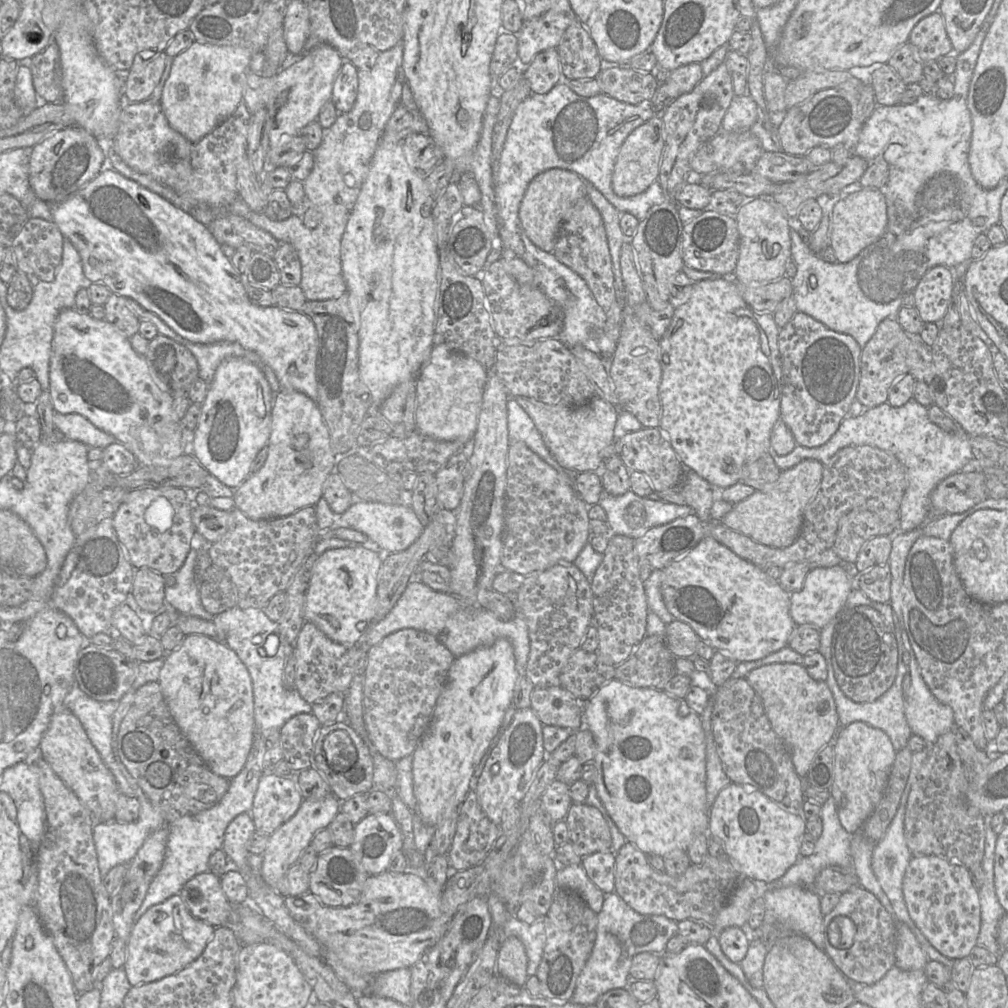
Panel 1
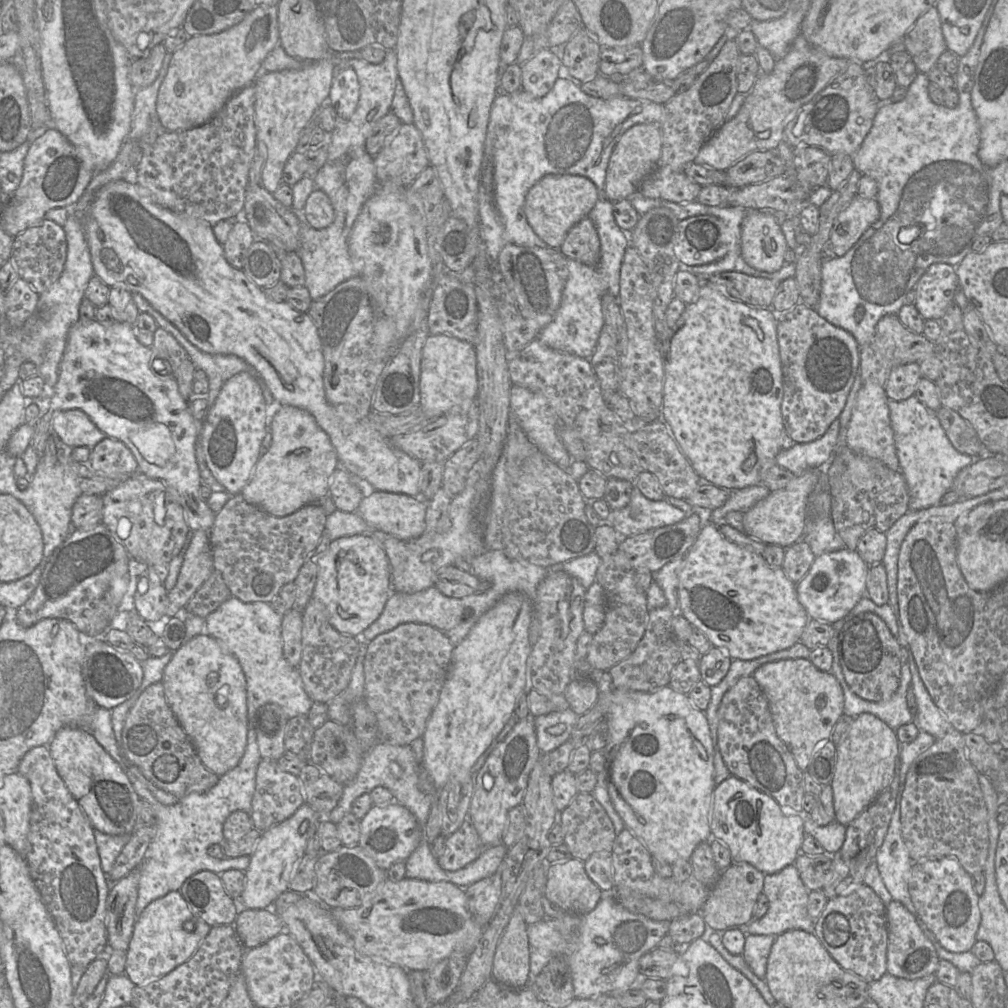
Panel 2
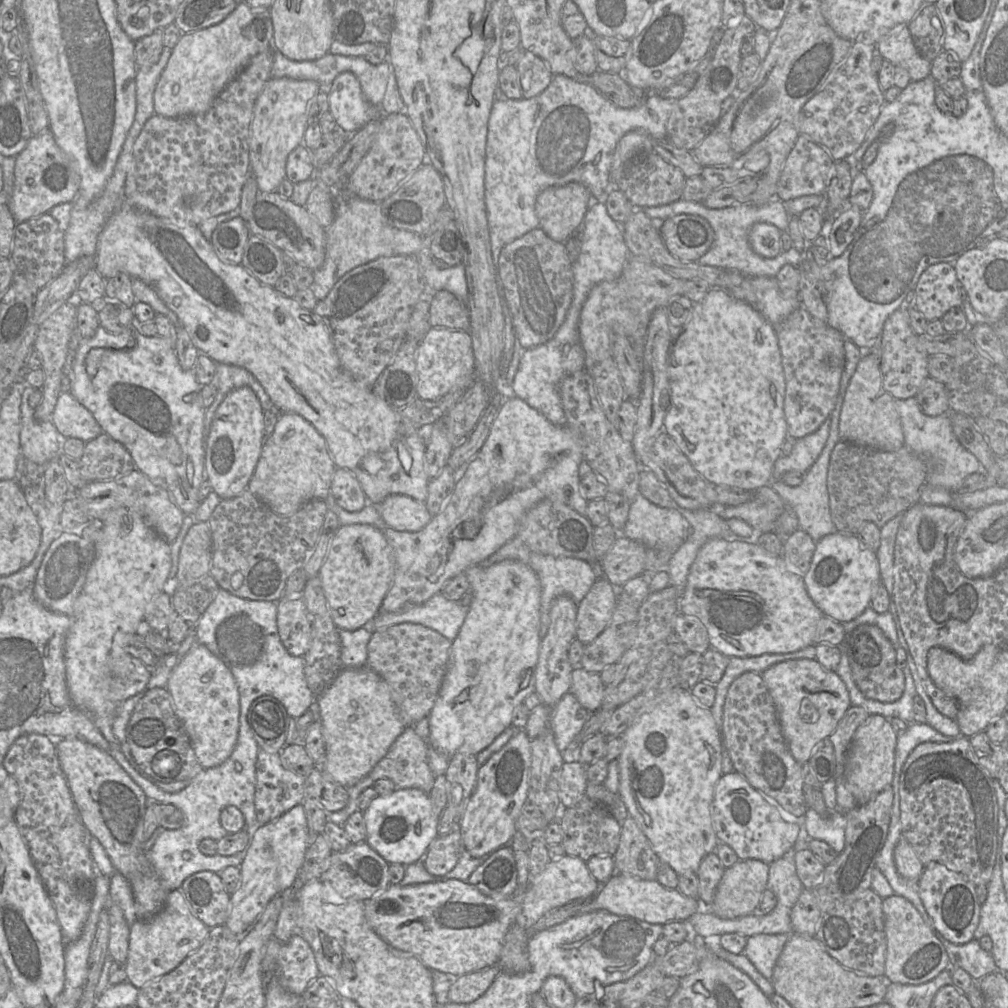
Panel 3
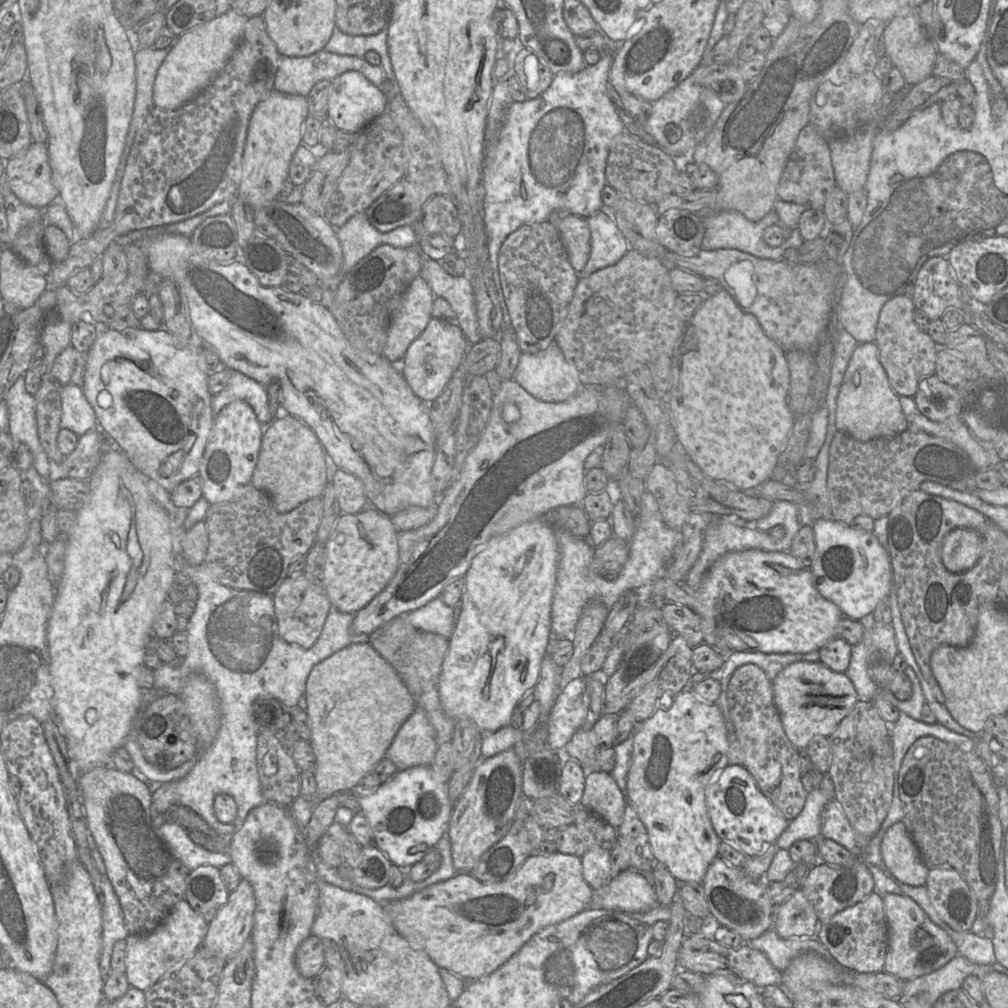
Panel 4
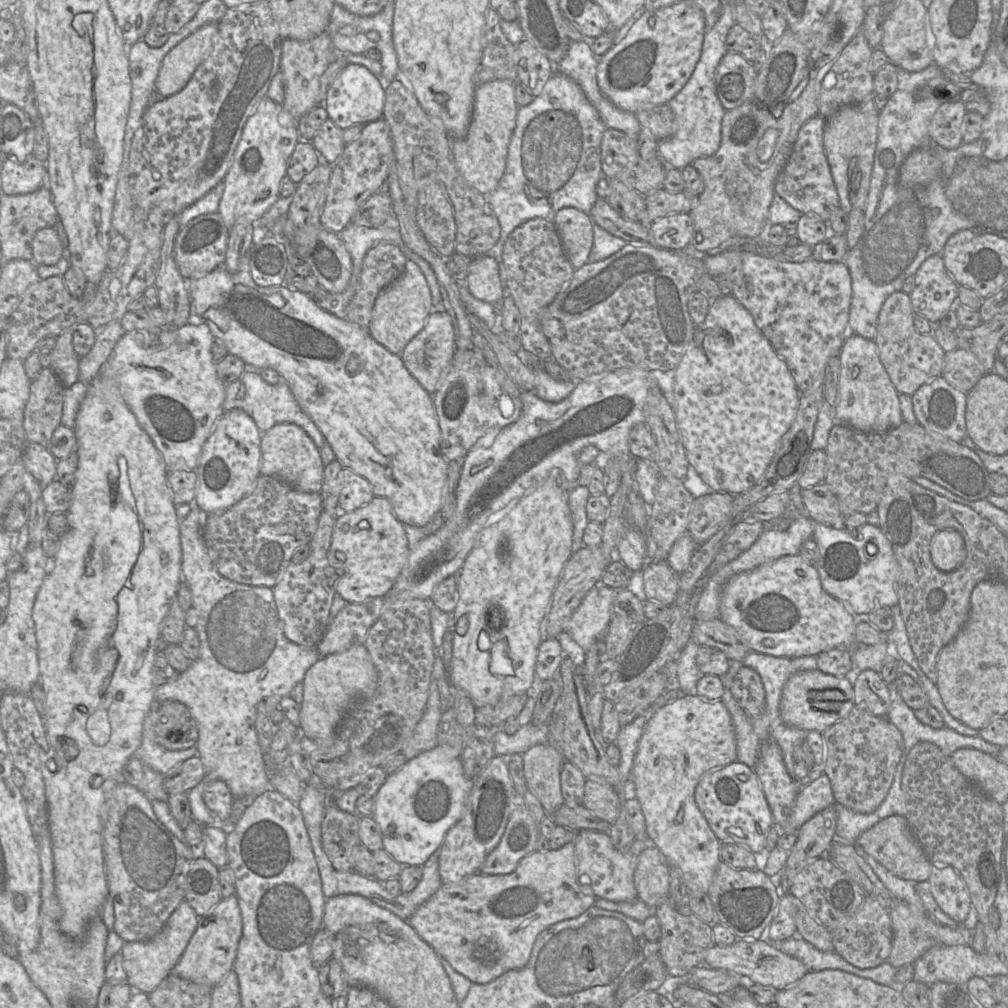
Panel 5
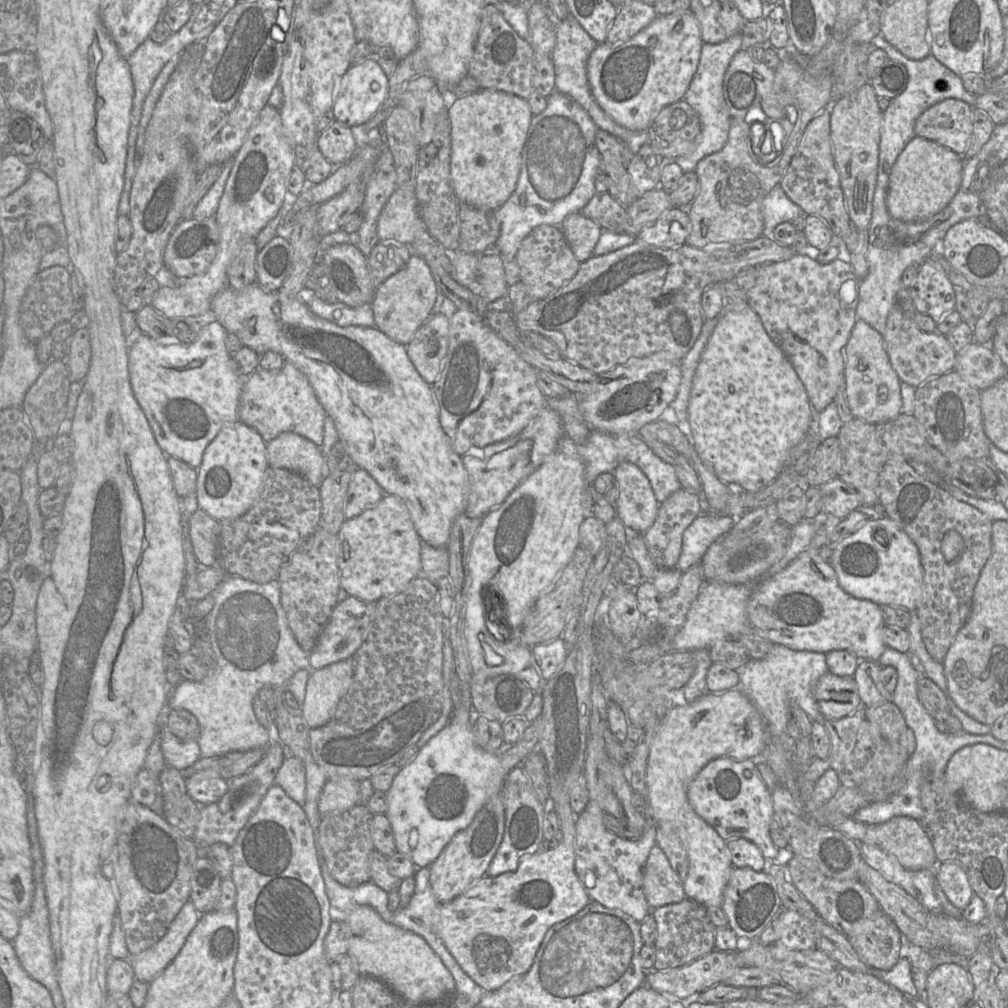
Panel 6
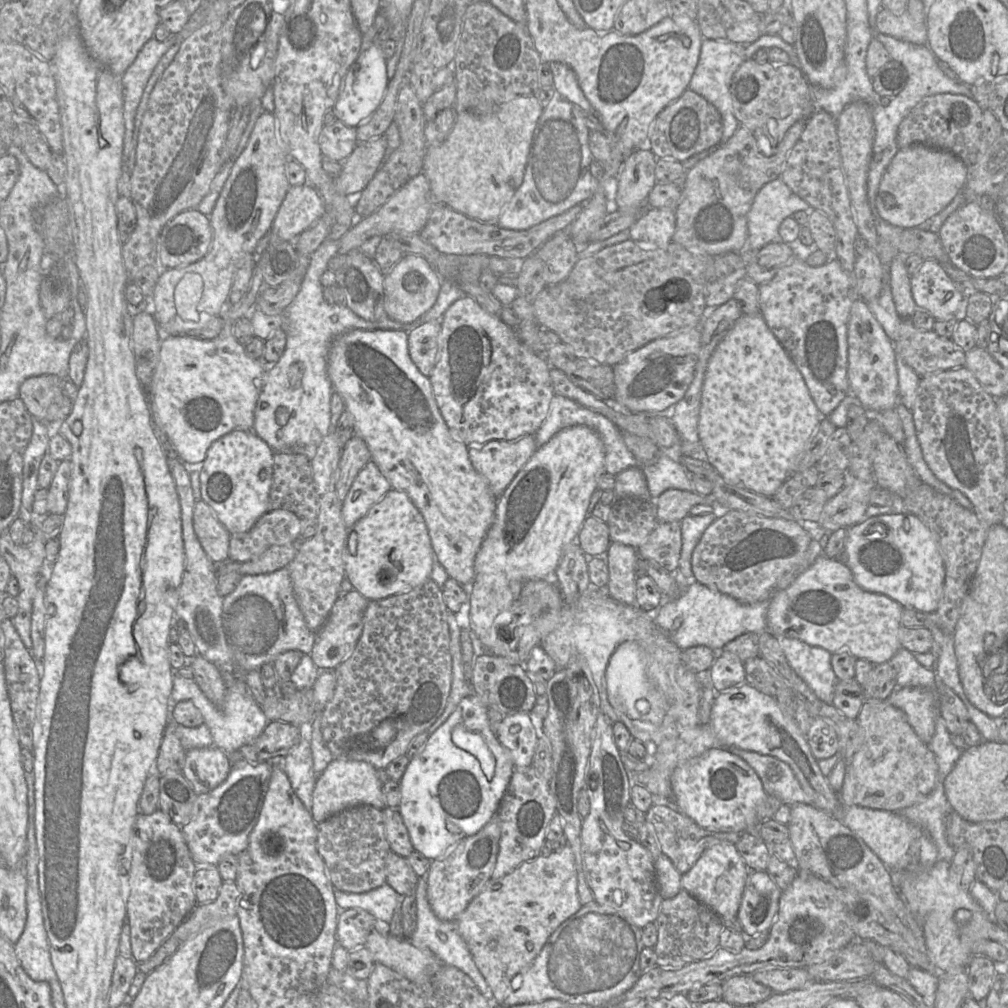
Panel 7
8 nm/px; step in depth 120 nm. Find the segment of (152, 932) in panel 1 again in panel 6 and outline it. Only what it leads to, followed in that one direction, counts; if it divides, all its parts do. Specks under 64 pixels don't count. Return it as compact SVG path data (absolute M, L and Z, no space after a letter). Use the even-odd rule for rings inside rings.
M187 901L170 924L166 934L151 948L138 955L130 955L135 979L150 983L173 961L188 935L197 924L200 914Z

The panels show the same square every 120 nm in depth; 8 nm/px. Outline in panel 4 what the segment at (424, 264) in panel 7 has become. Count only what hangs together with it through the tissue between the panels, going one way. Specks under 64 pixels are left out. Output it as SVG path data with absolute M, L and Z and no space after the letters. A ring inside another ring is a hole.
M420 275L390 302L390 325L383 356L393 364L402 362L410 344L432 318L434 294Z

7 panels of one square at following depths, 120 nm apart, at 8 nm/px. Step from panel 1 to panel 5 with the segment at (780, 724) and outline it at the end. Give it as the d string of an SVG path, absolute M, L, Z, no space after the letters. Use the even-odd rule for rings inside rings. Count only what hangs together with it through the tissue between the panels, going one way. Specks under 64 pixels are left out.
M818 669L806 670L793 674L786 682L780 700L780 715L790 727L823 733L847 716L854 705L854 689L847 678L826 674Z

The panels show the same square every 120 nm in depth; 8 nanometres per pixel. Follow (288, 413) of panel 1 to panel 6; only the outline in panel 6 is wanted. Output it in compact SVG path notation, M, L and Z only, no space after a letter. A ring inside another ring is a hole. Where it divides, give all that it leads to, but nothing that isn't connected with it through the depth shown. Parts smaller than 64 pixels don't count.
M280 433L266 443L266 452L269 466L299 473L315 486L329 475L320 447L297 433Z

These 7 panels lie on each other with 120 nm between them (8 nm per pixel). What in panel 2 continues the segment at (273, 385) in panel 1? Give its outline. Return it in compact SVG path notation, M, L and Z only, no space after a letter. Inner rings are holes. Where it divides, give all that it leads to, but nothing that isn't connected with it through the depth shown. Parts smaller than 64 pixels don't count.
M134 292L131 294L139 312L150 314L155 319L158 327L169 332L185 348L195 367L202 369L207 374L209 381L207 393L208 410L213 406L225 382L239 372L248 372L257 380L265 400L265 409L267 409L271 402L278 402L274 399L258 372L243 359L230 354L209 354L201 351L192 344L175 325L155 310L140 293Z

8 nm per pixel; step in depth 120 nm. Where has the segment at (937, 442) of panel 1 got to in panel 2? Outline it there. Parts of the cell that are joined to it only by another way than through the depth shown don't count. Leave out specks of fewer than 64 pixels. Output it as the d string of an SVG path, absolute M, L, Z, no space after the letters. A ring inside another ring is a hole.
M915 395L903 401L888 398L891 426L894 432L899 471L909 492L909 510L919 511L940 505L942 497L952 488L958 473L975 458L958 452L949 441L936 412L923 405ZM836 419L820 438L808 443L794 443L789 449L780 450L775 457L775 464L791 471L795 476L808 469L828 467L839 429L840 423Z

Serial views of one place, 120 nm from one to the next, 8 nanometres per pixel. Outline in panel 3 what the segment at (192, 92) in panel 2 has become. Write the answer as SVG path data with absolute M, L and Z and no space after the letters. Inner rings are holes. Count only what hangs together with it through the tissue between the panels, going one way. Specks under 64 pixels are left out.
M238 2L234 11L220 23L182 34L157 82L154 114L175 119L205 113L255 55L273 49L272 40L269 9L253 9L244 2Z

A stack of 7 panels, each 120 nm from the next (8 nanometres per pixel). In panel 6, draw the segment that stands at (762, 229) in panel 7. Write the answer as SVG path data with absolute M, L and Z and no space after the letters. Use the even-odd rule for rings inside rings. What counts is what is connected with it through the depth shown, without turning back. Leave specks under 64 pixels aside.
M776 185L763 199L761 212L764 220L762 236L772 239L777 225L790 222L804 214L803 210L789 199L780 185Z

